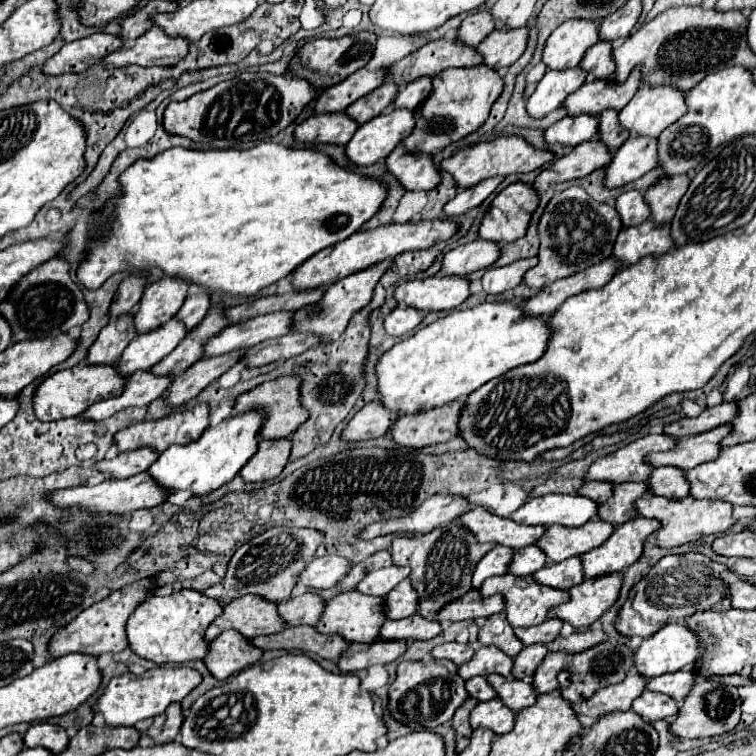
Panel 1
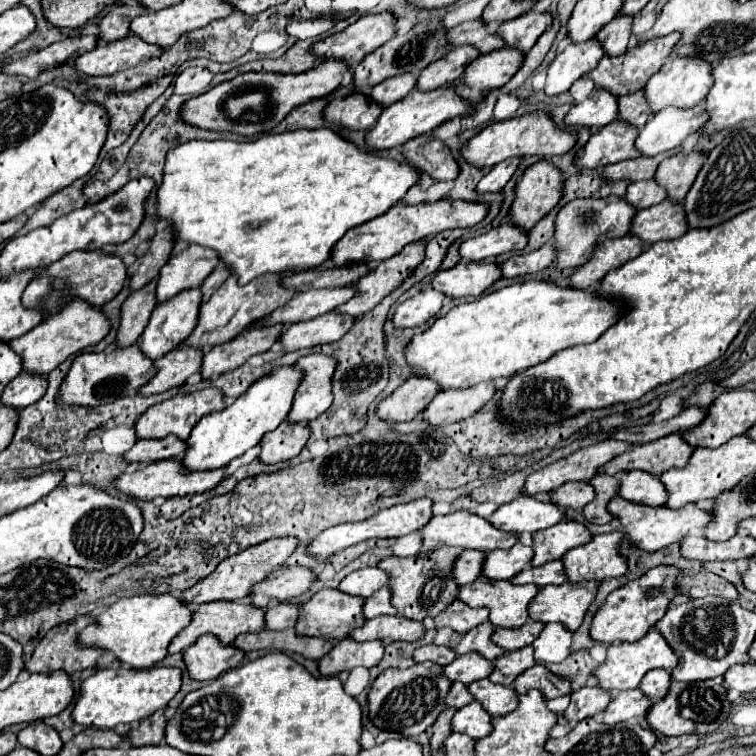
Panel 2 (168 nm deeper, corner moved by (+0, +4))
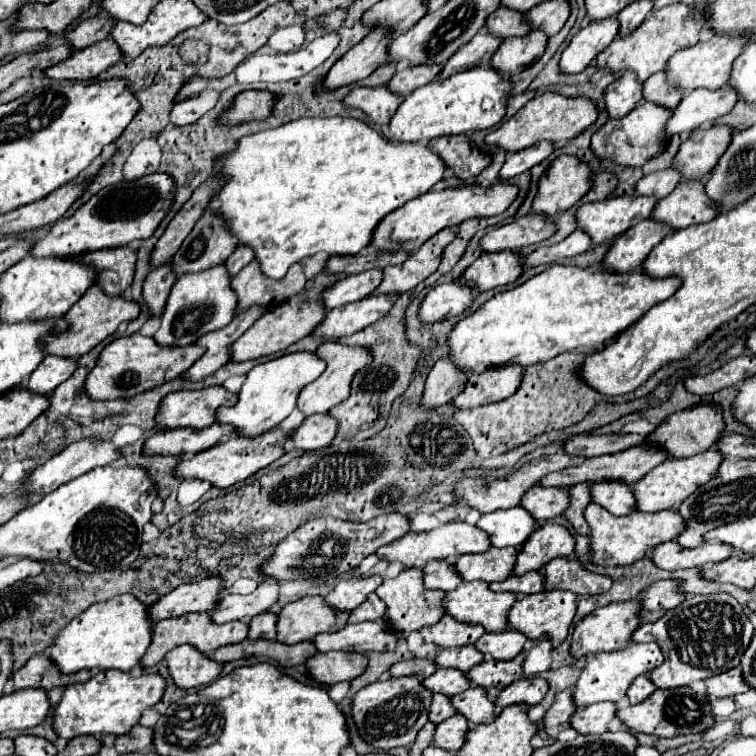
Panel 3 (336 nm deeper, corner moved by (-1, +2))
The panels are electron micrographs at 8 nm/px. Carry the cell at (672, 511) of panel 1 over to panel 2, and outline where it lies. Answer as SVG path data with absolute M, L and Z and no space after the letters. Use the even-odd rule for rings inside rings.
M619 496L609 500L609 510L611 510L611 516L621 522L621 534L627 536L643 552L657 552L657 550L673 544L673 542L679 542L681 538L687 536L689 530L705 528L711 520L711 514L705 510L699 510L695 504L687 504L687 506L681 506L677 510L665 508L665 506L651 508L651 506L625 502Z

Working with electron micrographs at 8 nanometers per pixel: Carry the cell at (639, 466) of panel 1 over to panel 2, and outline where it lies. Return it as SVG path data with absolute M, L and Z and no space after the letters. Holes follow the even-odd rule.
M605 440L601 444L585 446L567 458L561 458L549 466L543 466L535 470L533 474L527 476L523 494L525 496L535 496L539 492L549 492L555 490L557 486L573 480L589 480L591 476L597 474L597 468L607 464L609 458L615 458L629 450L631 444L627 442L615 442L615 440Z

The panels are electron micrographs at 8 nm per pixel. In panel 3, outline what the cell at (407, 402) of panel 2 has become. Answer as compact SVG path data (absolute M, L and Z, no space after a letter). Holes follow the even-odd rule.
M444 358L432 366L420 398L422 410L444 406L456 396L456 392L462 390L462 384L466 384L468 376L462 376L462 372L458 372L458 368L452 368L452 366L454 364L450 364L450 360L444 360Z

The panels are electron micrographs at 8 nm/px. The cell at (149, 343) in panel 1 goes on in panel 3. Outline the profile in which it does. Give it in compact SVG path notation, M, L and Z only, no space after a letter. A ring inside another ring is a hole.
M214 266L198 274L184 274L172 286L170 298L162 312L162 326L154 334L156 344L162 346L186 346L192 344L198 336L224 328L234 318L234 292L230 292L230 276L226 276L226 268Z

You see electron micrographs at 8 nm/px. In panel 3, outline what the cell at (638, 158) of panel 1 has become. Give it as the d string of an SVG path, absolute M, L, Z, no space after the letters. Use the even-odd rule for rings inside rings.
M722 86L720 90L698 88L680 100L680 104L664 124L662 134L666 138L672 138L674 134L692 132L694 128L710 124L716 118L728 114L736 100L738 96L734 96L734 92L730 92L730 88L726 86Z

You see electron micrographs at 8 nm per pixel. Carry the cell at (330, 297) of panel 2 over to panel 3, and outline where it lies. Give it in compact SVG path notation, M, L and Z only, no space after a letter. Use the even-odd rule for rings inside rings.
M382 270L362 272L358 276L346 276L322 292L322 304L326 310L340 308L348 302L358 302L370 296L382 282Z

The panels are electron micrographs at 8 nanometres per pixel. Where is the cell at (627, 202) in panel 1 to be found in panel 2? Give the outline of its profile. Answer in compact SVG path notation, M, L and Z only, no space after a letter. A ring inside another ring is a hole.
M639 180L631 182L625 194L625 200L629 200L637 210L649 208L653 204L659 204L667 198L667 192L663 186L657 184L657 180Z

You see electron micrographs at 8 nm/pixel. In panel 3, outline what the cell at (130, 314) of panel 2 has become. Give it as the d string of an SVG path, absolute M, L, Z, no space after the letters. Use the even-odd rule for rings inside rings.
M168 264L160 266L160 268L154 268L146 276L144 286L142 286L142 300L148 306L150 316L158 318L162 314L164 304L166 304L168 294L170 294L170 288L172 288L174 282L176 282L176 276L172 274Z

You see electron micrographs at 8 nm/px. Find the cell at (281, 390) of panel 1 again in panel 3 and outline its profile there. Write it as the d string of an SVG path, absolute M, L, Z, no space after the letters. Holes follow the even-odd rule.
M324 342L316 350L316 356L326 362L326 370L314 382L310 382L306 388L302 388L302 392L298 396L298 408L304 412L304 416L330 412L334 406L344 402L346 396L350 394L350 380L352 380L354 372L358 372L358 368L364 368L370 362L370 354L364 348L348 348L348 346L342 346L336 342Z

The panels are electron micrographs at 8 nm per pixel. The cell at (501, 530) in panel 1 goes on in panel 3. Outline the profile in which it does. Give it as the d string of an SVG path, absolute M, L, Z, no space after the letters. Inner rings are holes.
M454 522L454 524L444 524L440 528L428 530L428 532L410 532L398 540L394 540L394 544L386 544L382 546L376 554L380 554L386 560L400 560L404 562L408 568L410 566L426 566L430 560L442 560L442 558L458 558L462 554L470 554L470 552L486 552L486 548L490 548L490 536L486 532L482 532L478 526L472 526L468 522Z

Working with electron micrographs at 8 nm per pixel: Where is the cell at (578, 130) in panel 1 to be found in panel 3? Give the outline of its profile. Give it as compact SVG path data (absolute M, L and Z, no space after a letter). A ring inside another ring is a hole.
M634 72L618 76L606 90L604 102L610 118L626 116L636 104L642 102L642 84L636 80Z

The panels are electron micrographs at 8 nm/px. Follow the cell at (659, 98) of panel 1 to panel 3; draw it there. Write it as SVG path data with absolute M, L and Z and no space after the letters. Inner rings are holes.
M714 34L710 40L702 40L686 50L676 52L668 64L666 64L666 80L670 86L682 90L682 94L692 92L696 88L708 88L708 90L718 90L726 84L730 76L730 64L736 60L738 52L742 52L742 46L748 42L746 36L718 36Z

